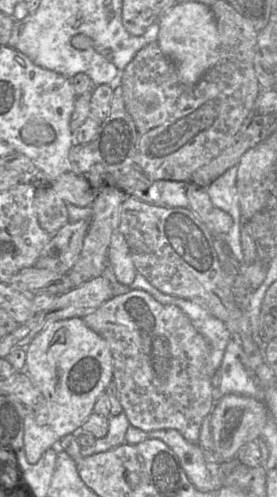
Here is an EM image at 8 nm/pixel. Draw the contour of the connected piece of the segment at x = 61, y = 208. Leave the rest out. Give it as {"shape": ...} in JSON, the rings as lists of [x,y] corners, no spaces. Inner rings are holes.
{"shape":[[[51,186],[35,190],[34,204],[40,226],[51,236],[70,222],[67,203]]]}

